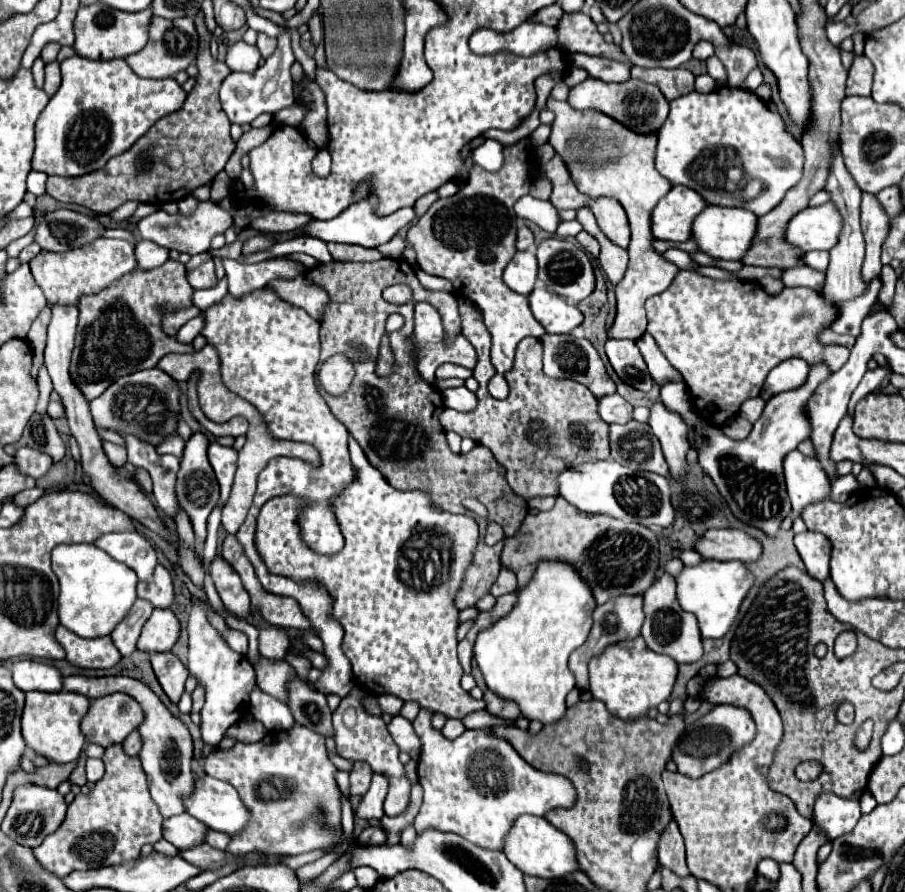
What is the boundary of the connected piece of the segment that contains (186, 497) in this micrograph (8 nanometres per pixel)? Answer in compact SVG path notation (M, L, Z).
M198 431L190 437L190 441L186 443L186 449L184 449L184 457L182 457L180 471L178 471L178 481L176 481L178 501L192 521L196 537L202 539L202 541L206 539L206 519L208 519L212 507L218 503L218 497L220 497L218 481L216 481L216 475L214 475L212 465L208 461L208 445L210 445L210 439L202 431Z

